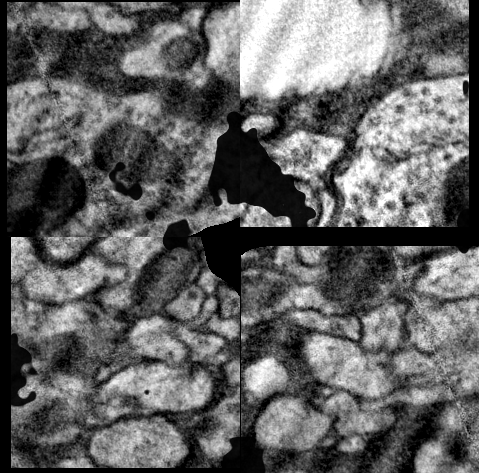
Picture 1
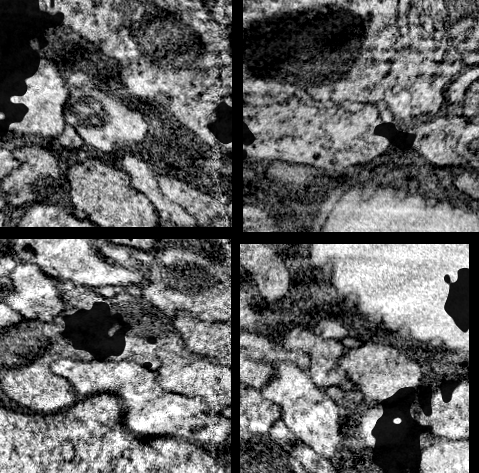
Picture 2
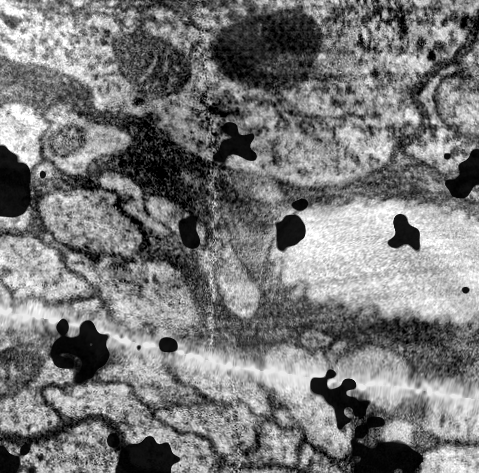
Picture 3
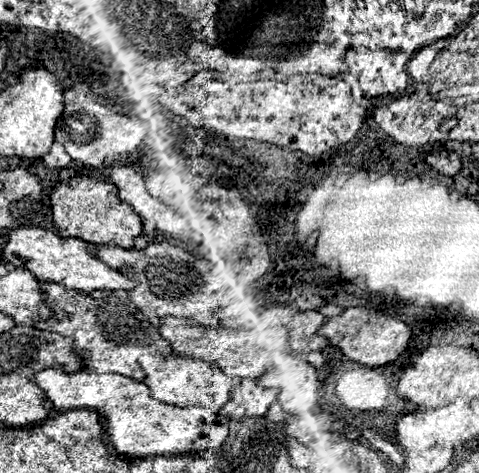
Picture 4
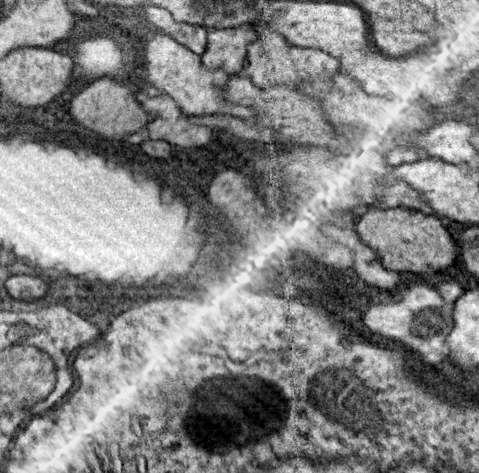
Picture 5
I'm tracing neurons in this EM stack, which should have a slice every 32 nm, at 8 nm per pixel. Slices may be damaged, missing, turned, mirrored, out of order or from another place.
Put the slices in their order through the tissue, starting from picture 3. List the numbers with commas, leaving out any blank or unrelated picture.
3, 5, 1, 2, 4

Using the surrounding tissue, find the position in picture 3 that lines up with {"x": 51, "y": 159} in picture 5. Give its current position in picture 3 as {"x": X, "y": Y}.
{"x": 441, "y": 308}

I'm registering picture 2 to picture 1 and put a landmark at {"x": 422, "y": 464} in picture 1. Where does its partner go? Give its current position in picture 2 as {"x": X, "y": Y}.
{"x": 280, "y": 284}

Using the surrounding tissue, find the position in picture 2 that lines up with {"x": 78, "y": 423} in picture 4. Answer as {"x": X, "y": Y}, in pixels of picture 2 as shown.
{"x": 103, "y": 405}

